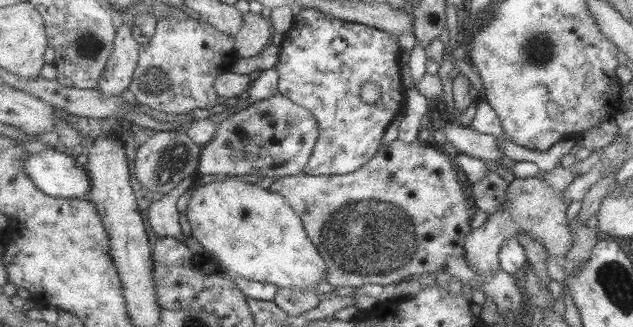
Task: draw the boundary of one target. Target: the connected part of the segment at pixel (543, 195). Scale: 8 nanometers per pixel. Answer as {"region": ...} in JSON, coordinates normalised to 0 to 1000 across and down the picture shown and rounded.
{"region":[[[877,508],[870,523],[850,523],[844,541],[825,547],[823,538],[814,541],[799,572],[799,615],[793,633],[784,639],[784,651],[771,657],[768,685],[747,703],[735,740],[736,789],[741,810],[754,832],[754,856],[766,856],[779,844],[788,823],[788,795],[785,765],[796,737],[812,731],[818,713],[828,713],[831,722],[850,737],[861,758],[864,777],[875,789],[891,789],[893,777],[905,752],[902,703],[893,667],[897,615],[888,602],[888,584],[896,563],[905,557],[908,532],[897,514]]]}

